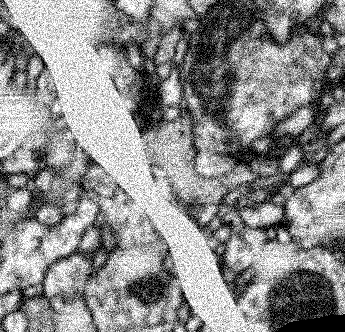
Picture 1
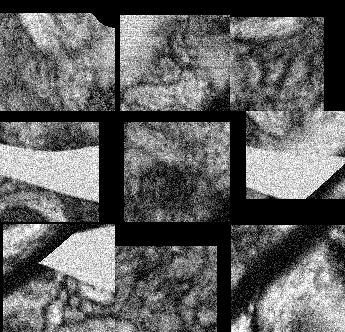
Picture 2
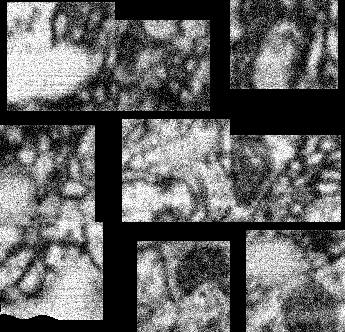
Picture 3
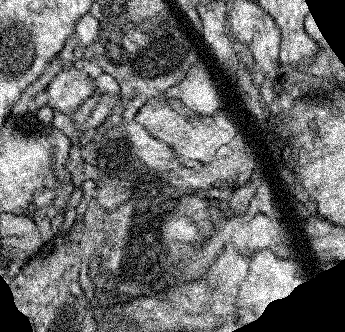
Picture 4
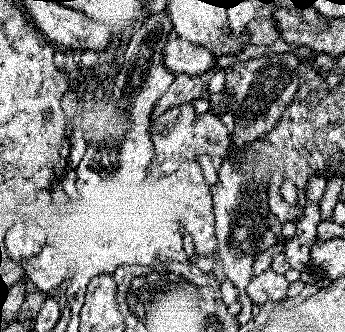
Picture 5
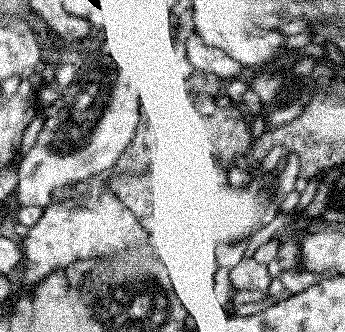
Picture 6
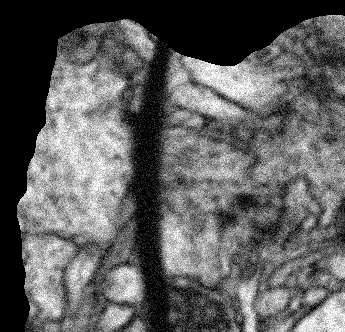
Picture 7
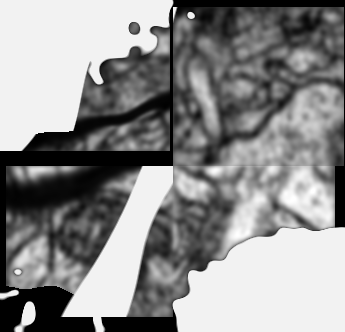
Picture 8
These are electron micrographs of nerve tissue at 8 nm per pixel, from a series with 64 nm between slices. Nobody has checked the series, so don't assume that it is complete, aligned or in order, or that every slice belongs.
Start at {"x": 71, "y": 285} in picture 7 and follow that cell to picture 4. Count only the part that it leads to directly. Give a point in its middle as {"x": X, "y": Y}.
{"x": 265, "y": 47}

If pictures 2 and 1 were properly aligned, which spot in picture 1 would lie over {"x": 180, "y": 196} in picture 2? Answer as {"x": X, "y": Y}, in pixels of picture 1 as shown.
{"x": 258, "y": 24}

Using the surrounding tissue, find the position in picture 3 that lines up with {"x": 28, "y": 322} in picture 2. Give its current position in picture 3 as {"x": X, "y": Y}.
{"x": 216, "y": 331}

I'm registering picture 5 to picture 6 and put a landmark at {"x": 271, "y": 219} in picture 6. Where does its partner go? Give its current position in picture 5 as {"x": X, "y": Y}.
{"x": 274, "y": 234}

